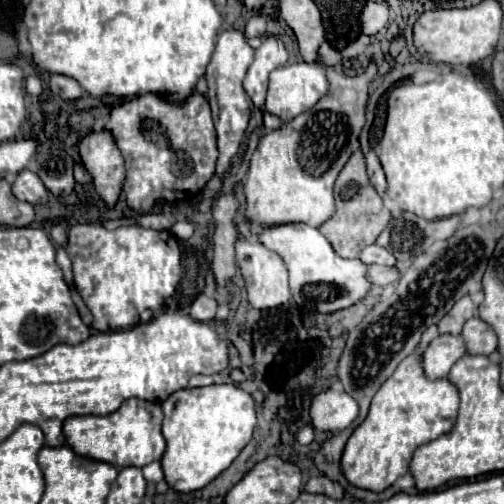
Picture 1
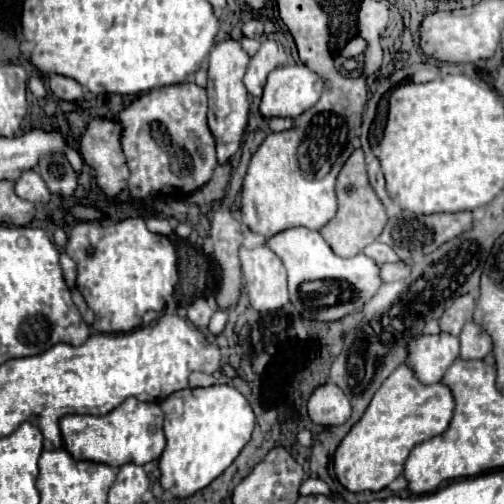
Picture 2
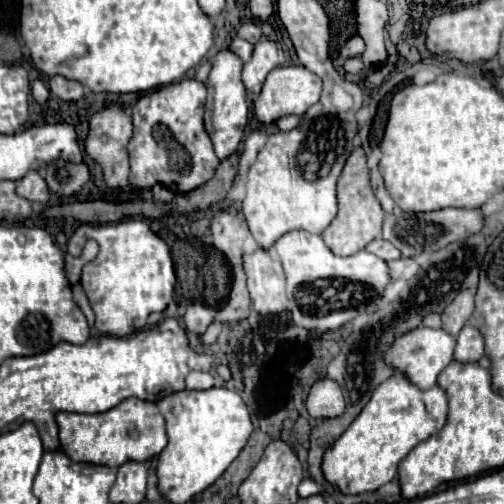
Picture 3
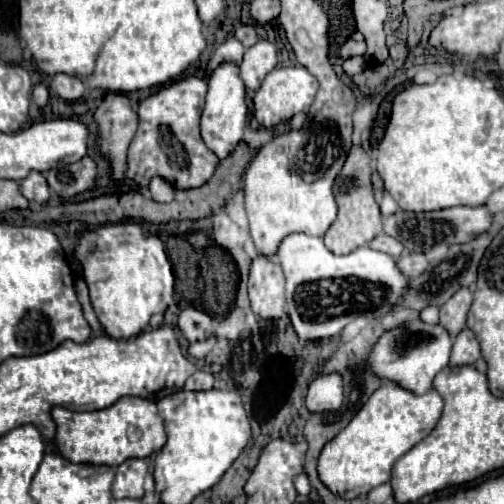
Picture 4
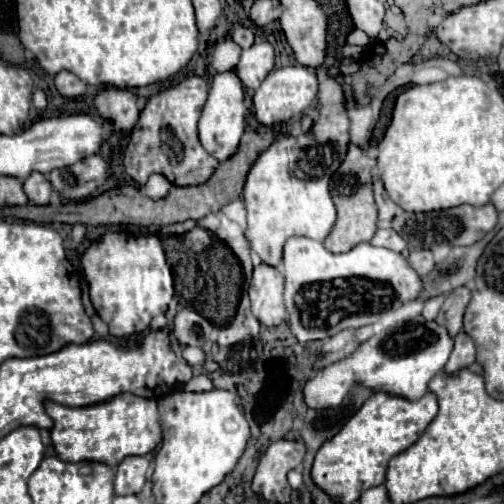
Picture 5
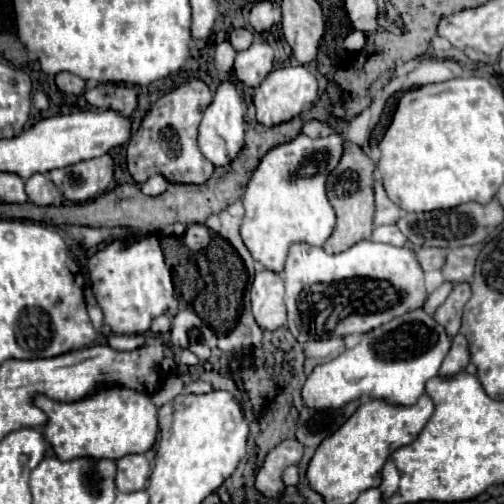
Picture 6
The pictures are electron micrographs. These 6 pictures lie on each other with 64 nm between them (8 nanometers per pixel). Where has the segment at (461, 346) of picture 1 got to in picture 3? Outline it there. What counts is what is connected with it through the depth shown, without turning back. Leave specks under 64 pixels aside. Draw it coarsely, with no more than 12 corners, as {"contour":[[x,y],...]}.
{"contour":[[416,328],[388,360],[418,388],[432,388],[452,362],[456,338]]}

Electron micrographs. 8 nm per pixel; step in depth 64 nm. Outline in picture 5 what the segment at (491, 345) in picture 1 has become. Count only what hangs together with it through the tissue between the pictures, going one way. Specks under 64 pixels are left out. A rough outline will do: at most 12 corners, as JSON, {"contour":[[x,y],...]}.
{"contour":[[460,332],[446,372],[468,368],[476,362],[474,340]]}

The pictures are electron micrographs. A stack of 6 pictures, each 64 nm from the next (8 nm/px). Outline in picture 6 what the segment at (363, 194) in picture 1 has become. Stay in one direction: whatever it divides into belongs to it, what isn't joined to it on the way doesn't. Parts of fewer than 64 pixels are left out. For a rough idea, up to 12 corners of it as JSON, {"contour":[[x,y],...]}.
{"contour":[[352,142],[326,182],[338,222],[324,250],[372,236],[374,162]]}

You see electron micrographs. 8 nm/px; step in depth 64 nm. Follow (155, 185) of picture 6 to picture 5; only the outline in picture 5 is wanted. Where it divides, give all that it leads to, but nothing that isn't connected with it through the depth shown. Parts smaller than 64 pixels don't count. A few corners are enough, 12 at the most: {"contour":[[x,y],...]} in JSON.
{"contour":[[152,174],[144,194],[152,200],[168,196],[170,184],[164,176]]}

